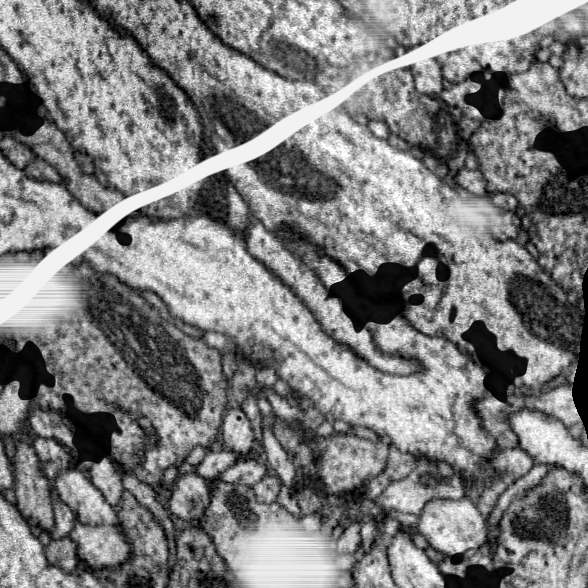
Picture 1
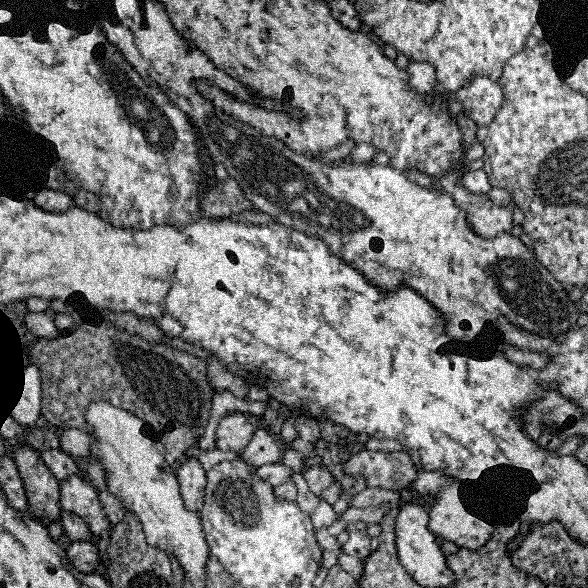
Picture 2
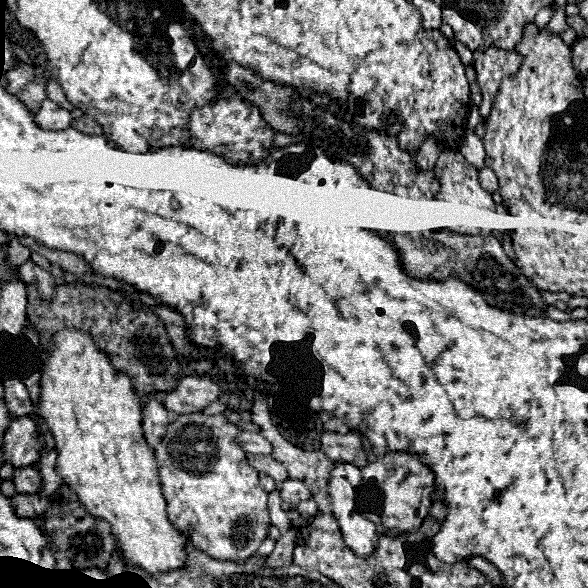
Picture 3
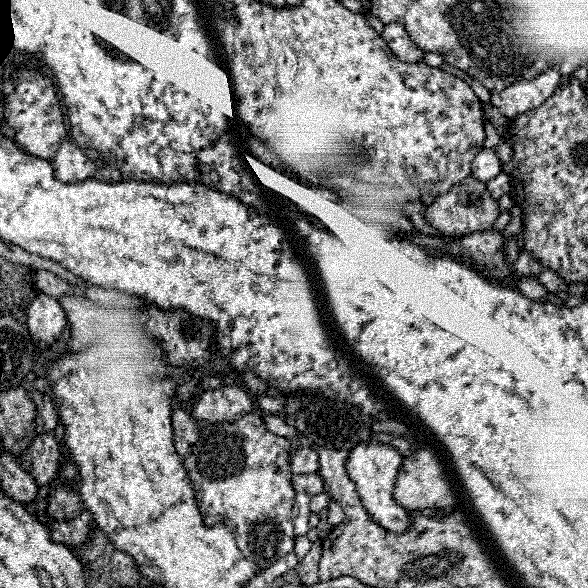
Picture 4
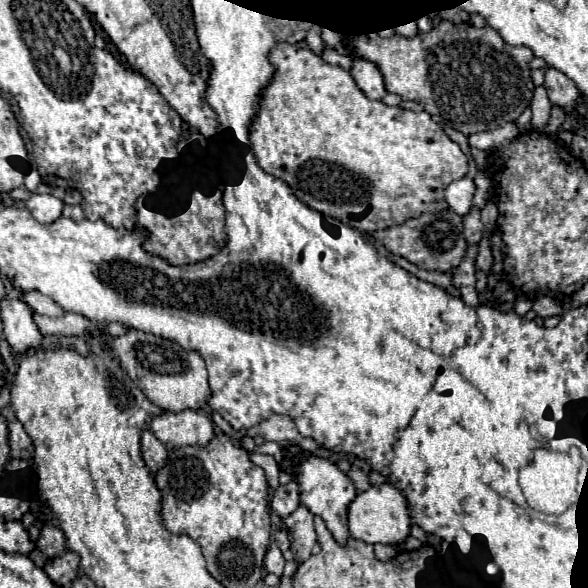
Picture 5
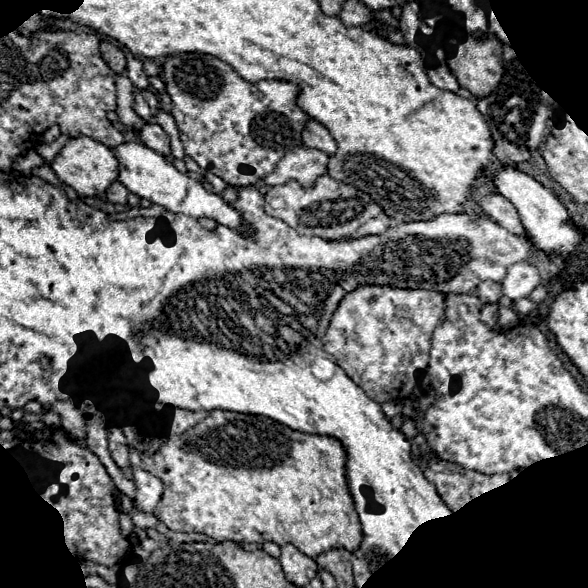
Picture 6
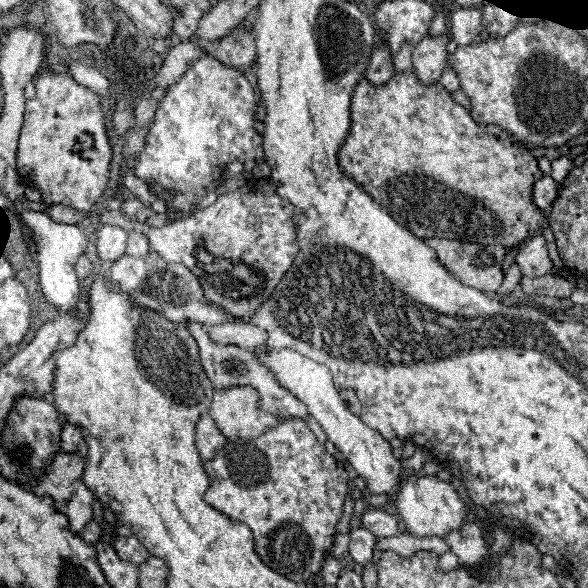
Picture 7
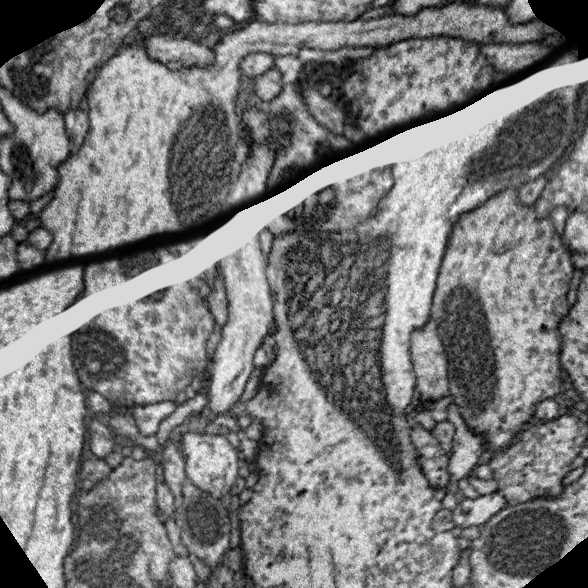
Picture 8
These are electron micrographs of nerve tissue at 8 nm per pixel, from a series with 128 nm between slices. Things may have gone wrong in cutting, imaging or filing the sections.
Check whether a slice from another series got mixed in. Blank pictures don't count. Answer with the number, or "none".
none

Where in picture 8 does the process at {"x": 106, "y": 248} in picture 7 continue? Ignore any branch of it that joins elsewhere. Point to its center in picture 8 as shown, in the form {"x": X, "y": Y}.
{"x": 256, "y": 63}

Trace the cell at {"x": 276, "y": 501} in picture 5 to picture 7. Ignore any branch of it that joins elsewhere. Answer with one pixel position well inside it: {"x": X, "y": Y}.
{"x": 382, "y": 524}

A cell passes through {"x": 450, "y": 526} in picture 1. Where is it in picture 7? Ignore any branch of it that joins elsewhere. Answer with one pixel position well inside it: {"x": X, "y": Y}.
{"x": 430, "y": 508}

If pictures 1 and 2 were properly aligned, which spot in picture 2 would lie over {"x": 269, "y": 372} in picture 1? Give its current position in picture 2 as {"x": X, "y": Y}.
{"x": 273, "y": 382}

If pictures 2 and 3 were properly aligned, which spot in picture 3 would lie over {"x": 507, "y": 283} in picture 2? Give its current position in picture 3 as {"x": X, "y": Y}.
{"x": 489, "y": 281}

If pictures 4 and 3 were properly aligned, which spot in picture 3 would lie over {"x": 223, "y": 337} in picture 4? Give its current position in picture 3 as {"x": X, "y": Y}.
{"x": 197, "y": 318}

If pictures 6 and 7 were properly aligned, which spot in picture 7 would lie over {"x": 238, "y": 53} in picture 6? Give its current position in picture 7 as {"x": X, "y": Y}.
{"x": 252, "y": 565}

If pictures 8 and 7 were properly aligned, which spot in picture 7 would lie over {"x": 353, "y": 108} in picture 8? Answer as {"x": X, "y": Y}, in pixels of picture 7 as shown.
{"x": 184, "y": 189}

